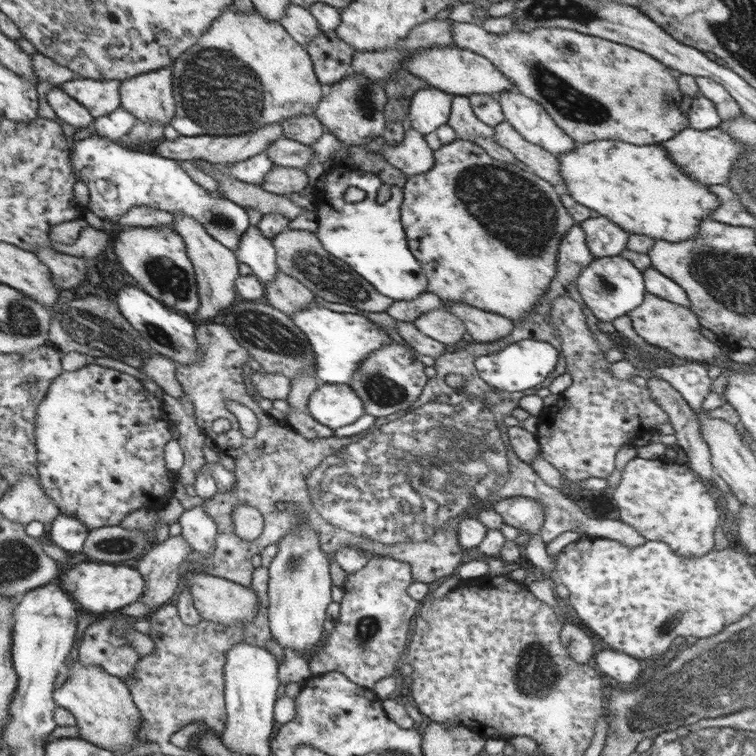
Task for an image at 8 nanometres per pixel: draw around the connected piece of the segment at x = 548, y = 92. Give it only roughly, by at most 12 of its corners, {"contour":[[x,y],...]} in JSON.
{"contour":[[568,28],[457,48],[496,65],[576,144],[659,144],[690,124],[670,68]]}

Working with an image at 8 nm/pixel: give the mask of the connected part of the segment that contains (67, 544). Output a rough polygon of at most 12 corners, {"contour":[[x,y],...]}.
{"contour":[[60,512],[49,528],[52,544],[66,553],[83,552],[88,530]]}

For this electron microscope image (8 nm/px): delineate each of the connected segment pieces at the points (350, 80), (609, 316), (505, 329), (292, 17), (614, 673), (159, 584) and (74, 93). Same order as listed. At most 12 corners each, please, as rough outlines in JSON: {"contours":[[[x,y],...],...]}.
{"contours":[[[349,71],[314,106],[342,143],[383,134],[385,88]],[[620,256],[594,258],[577,288],[602,322],[642,304],[643,273]],[[460,302],[443,306],[464,323],[467,339],[494,343],[514,330],[496,312]],[[292,2],[279,23],[307,48],[323,32],[309,9]],[[612,649],[593,656],[597,670],[625,688],[642,678],[644,663]],[[181,535],[157,543],[136,564],[151,613],[180,586],[191,552]],[[81,77],[60,88],[105,118],[120,107],[117,80]]]}

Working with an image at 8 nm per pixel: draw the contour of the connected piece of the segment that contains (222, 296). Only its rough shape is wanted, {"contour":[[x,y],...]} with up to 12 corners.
{"contour":[[172,212],[200,308],[210,320],[236,300],[240,262],[198,220]]}

